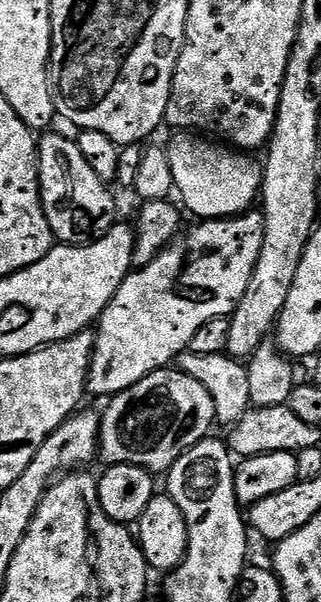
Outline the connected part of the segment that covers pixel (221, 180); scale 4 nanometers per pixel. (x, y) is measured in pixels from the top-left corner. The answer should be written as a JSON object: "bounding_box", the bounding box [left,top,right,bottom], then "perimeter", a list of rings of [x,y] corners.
{"bounding_box":[166,136,264,220],"perimeter":[[[180,136],[177,142],[172,142],[166,146],[166,153],[170,160],[170,172],[174,172],[174,190],[184,201],[183,209],[189,210],[192,214],[197,214],[200,220],[215,220],[218,218],[231,218],[239,216],[253,209],[252,201],[260,198],[260,185],[264,182],[264,171],[261,163],[256,162],[255,157],[241,152],[235,148],[229,148],[224,144],[213,144],[208,140],[195,142],[195,137]]]}

